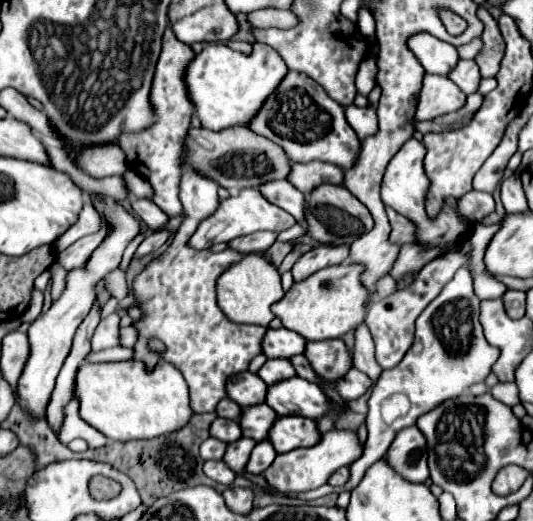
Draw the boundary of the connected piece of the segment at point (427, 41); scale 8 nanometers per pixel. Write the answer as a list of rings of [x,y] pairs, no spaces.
[[[419,34],[419,36],[411,38],[409,46],[411,46],[413,54],[417,54],[425,72],[429,72],[429,74],[449,76],[449,72],[459,62],[457,48],[431,34]]]

